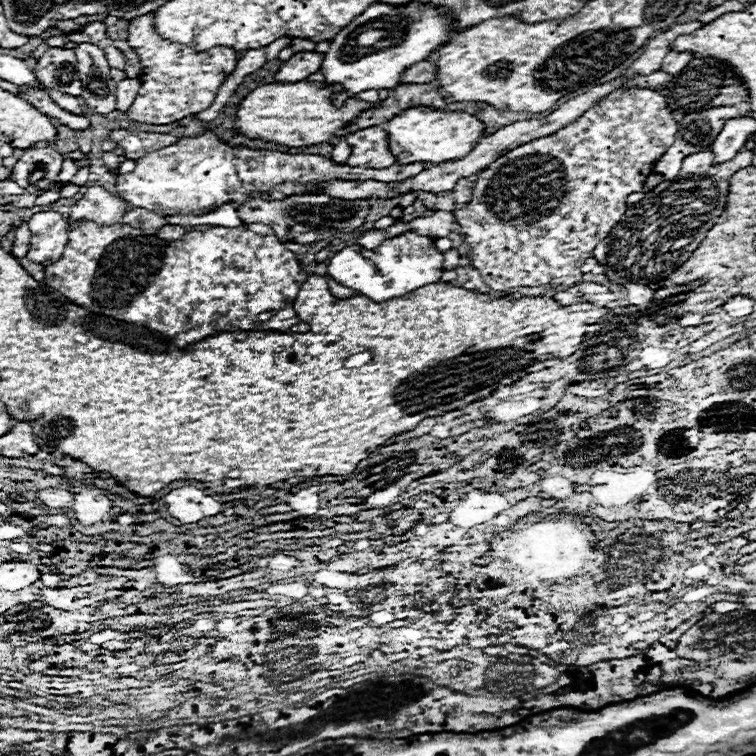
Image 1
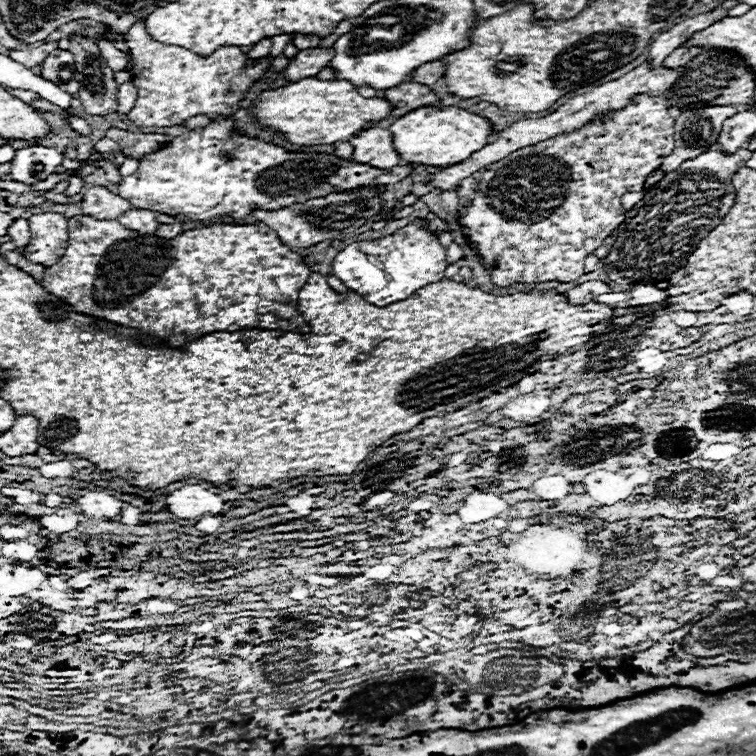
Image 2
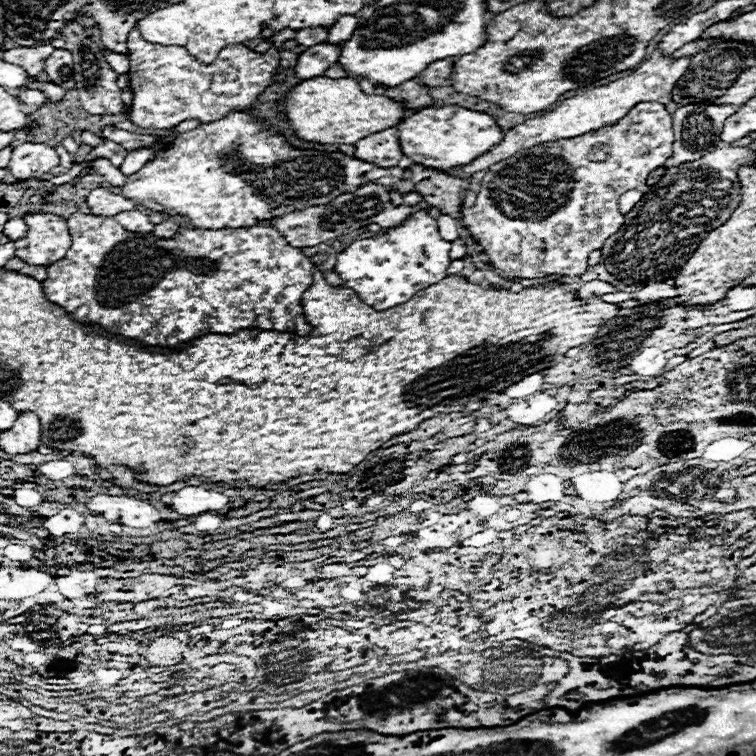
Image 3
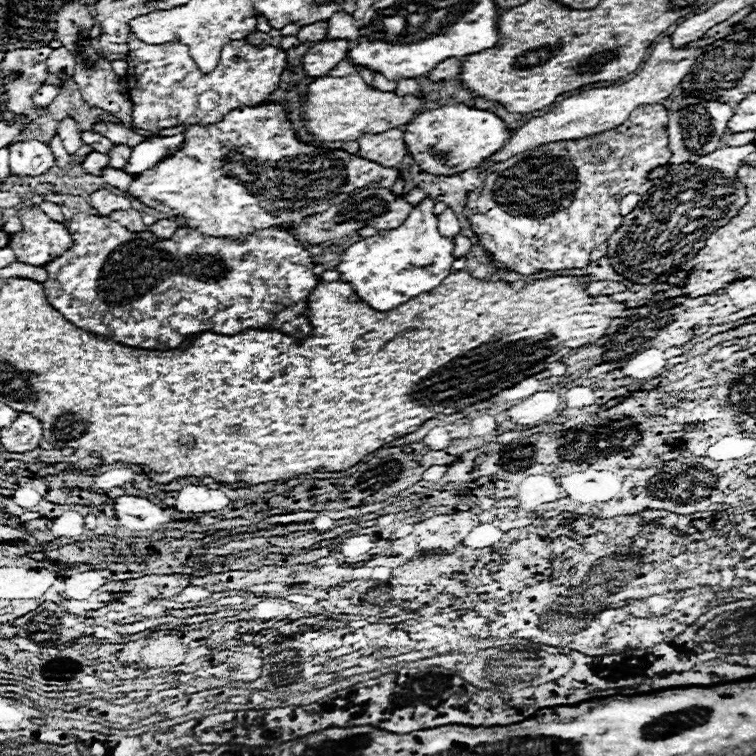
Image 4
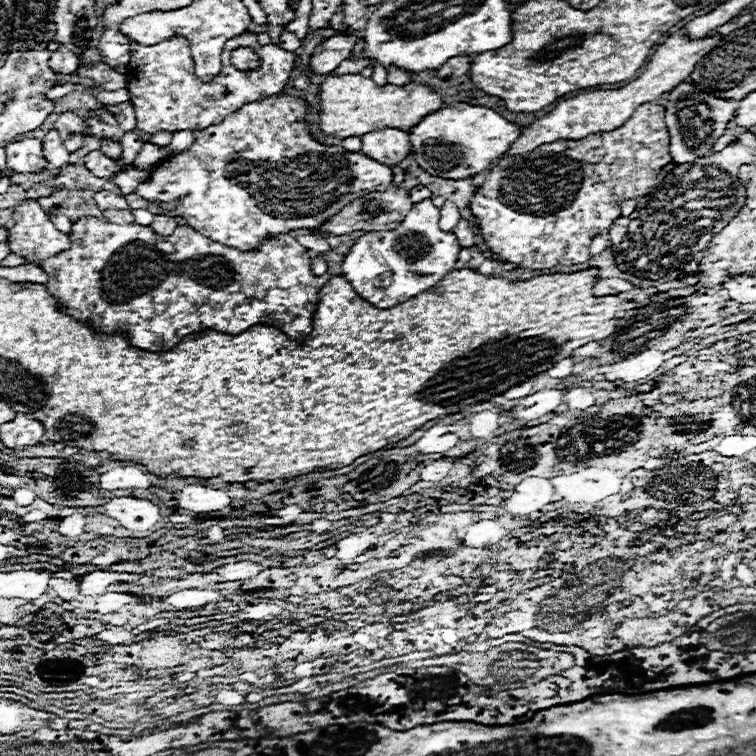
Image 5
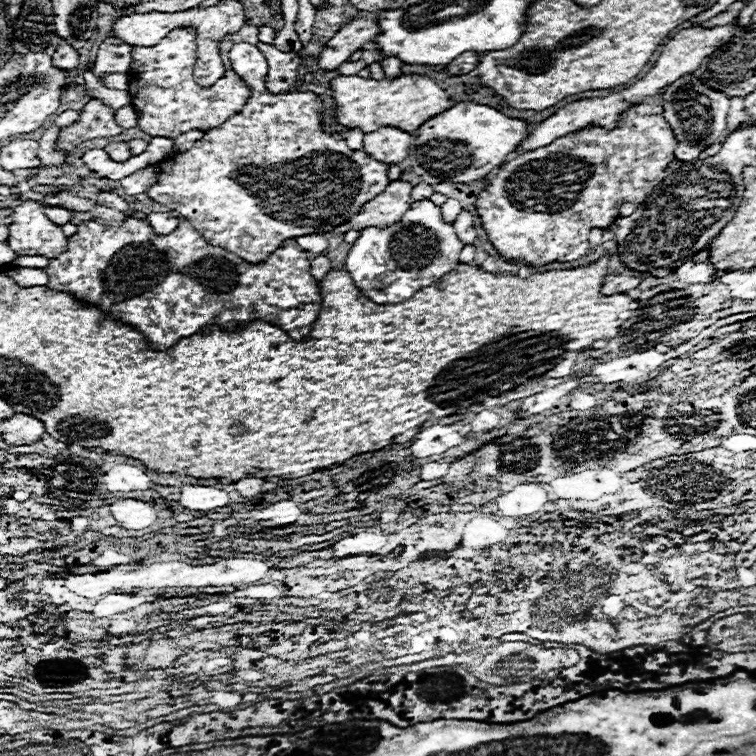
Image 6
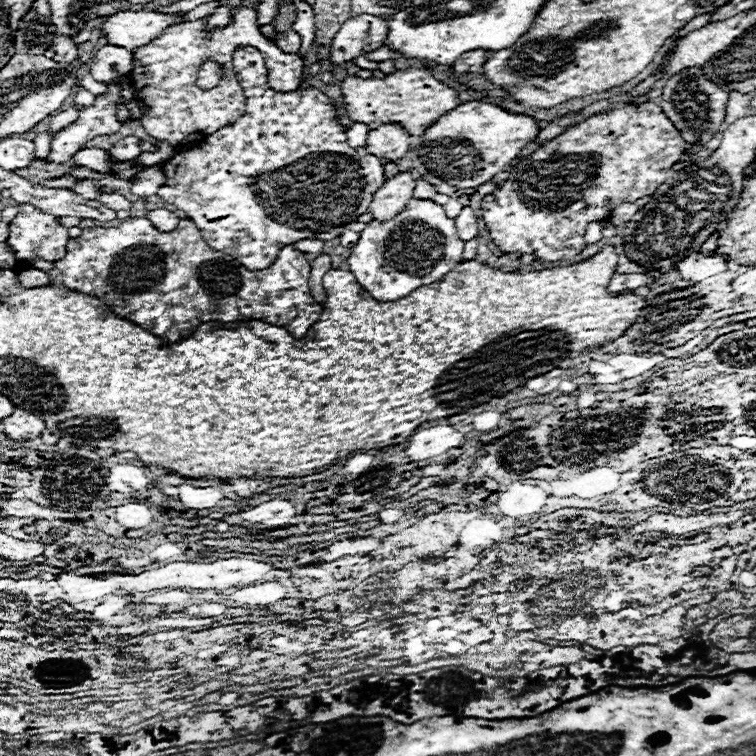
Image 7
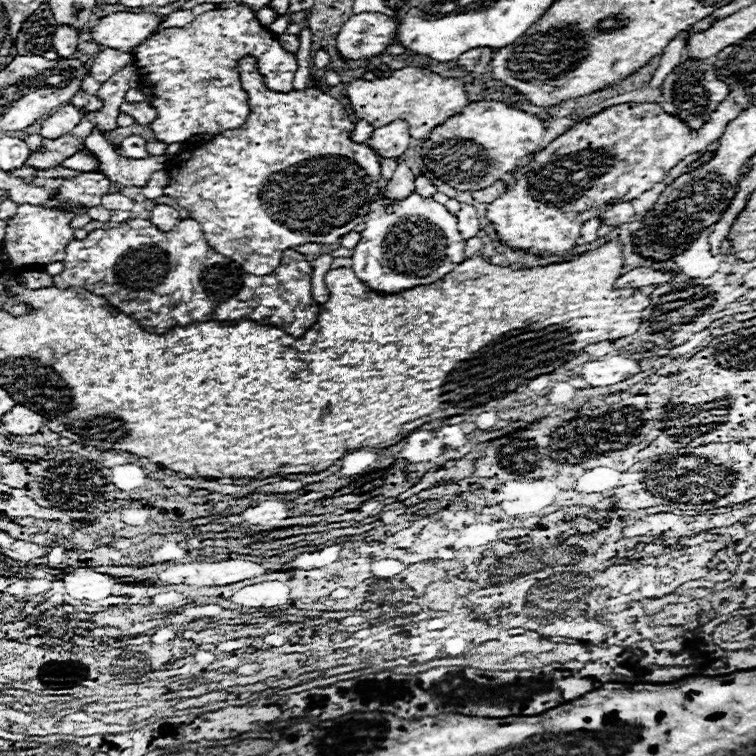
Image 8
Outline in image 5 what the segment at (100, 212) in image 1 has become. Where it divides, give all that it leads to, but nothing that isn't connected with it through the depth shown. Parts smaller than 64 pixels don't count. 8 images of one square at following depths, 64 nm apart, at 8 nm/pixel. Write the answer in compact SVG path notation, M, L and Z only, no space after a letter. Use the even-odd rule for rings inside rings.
M108 190L96 192L94 194L94 202L96 202L96 206L100 210L112 210L112 208L116 208L116 210L128 210L128 202L124 200L124 196L116 196L116 194L108 192Z

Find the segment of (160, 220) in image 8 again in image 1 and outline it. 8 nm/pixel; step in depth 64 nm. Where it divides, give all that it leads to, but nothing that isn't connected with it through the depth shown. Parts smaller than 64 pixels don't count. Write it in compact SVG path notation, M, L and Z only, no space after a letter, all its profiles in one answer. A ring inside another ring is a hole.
M174 224L174 226L162 226L162 230L158 230L158 238L160 240L178 240L178 238L182 238L186 234L186 230L184 230L184 226L178 226L178 224Z

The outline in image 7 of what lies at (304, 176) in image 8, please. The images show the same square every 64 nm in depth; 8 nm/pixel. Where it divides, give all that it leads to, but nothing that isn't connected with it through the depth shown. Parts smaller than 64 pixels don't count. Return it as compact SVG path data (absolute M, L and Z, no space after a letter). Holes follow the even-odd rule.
M252 46L236 48L234 54L232 54L232 64L234 64L238 80L242 82L242 86L246 90L246 96L248 96L244 116L240 116L234 124L228 124L222 130L216 130L214 134L204 136L204 140L200 140L196 146L192 146L188 150L182 150L182 152L174 154L168 162L164 162L162 164L162 172L164 172L166 182L158 188L156 196L160 200L168 202L168 204L174 204L178 210L182 210L186 214L186 218L190 218L198 226L198 230L202 232L202 238L208 242L210 248L222 250L222 252L234 256L248 270L262 270L262 268L266 268L266 266L270 266L274 262L274 258L278 256L278 250L282 250L282 246L294 244L294 242L304 240L304 238L320 238L320 240L334 238L334 234L338 234L338 232L334 232L332 228L350 224L350 222L354 222L354 218L362 216L368 210L370 202L374 200L374 194L386 182L386 176L384 176L384 164L382 164L380 158L374 158L364 148L350 148L348 146L348 142L346 142L346 128L336 122L336 116L338 116L336 106L320 90L316 90L316 88L308 88L308 90L298 88L294 92L274 92L274 90L270 90L270 86L266 82L264 58L262 58L260 50L256 50Z

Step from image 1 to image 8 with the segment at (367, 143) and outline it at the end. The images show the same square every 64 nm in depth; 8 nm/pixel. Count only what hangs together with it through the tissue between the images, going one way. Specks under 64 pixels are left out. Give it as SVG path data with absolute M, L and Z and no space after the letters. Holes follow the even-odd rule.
M390 122L388 126L380 126L370 136L370 148L382 158L400 158L410 146L410 134L406 122Z

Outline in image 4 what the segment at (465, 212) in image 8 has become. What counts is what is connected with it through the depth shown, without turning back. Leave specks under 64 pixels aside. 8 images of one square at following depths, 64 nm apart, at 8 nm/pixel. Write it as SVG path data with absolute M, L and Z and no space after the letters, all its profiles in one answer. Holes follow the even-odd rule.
M458 234L456 238L454 238L454 256L456 258L460 258L460 256L464 256L464 254L468 254L468 250L470 250L470 240L466 238L466 236L462 236L462 234Z

